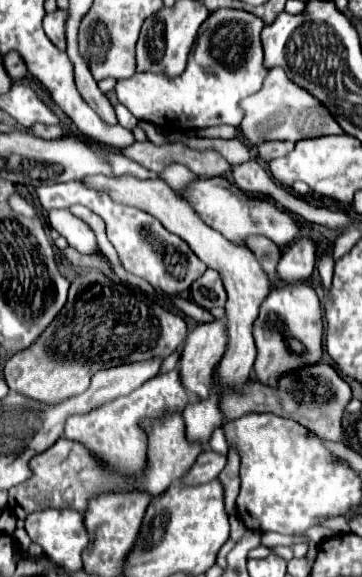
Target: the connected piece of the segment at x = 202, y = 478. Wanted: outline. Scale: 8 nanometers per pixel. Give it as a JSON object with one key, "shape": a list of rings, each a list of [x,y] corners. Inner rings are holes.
{"shape":[[[205,450],[199,454],[199,458],[193,464],[193,468],[189,470],[189,474],[183,476],[183,482],[187,482],[187,484],[209,482],[219,476],[219,472],[225,468],[225,464],[227,464],[227,456],[213,452],[213,450]]]}

